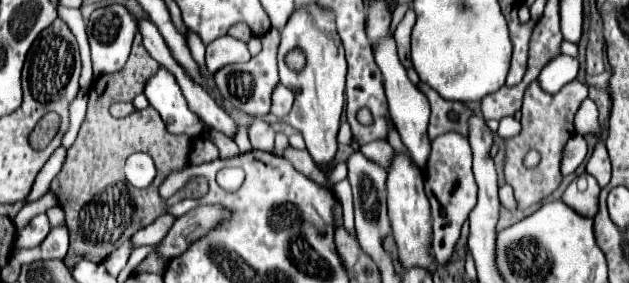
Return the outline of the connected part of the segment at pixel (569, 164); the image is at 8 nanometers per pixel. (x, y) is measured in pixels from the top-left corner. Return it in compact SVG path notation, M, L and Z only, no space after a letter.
M574 134L568 142L566 142L566 148L564 148L564 154L562 154L562 176L568 176L572 174L586 158L586 142L582 136Z

